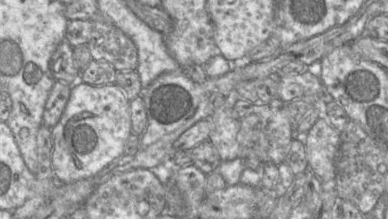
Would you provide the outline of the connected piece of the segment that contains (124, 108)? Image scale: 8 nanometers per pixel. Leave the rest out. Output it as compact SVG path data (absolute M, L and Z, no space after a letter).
M78 80L71 87L59 122L51 128L55 179L67 184L96 177L112 161L124 155L131 133L130 100L122 88L117 83L91 85Z

